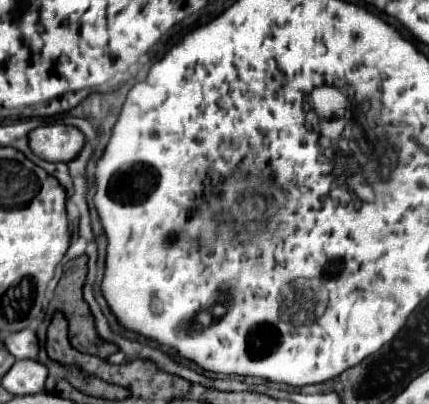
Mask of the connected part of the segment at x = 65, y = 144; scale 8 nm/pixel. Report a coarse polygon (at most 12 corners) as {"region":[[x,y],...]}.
{"region":[[39,126],[29,148],[47,162],[69,162],[83,148],[75,126]]}

